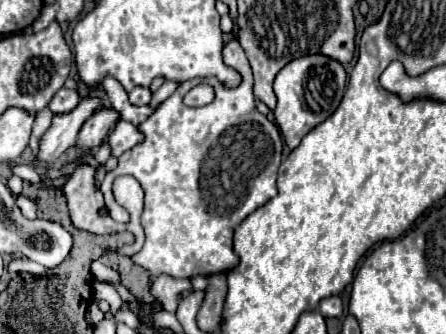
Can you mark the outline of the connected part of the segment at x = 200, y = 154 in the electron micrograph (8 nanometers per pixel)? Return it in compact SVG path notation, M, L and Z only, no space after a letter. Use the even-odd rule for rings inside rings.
M233 38L223 46L225 66L241 74L241 84L227 88L219 78L195 78L183 82L157 110L139 124L139 130L145 134L143 144L123 152L115 170L107 172L101 192L105 196L105 206L109 216L117 222L127 222L129 214L121 208L113 194L111 184L121 174L131 174L137 178L145 192L145 208L141 214L141 226L145 230L143 248L131 258L135 264L143 266L151 276L167 274L171 278L193 278L193 276L211 276L219 272L229 272L239 264L239 256L233 252L233 232L235 228L259 206L271 200L277 194L277 170L282 162L283 140L279 128L263 116L255 106L253 96L253 76L249 60L241 44ZM195 84L211 84L215 88L215 100L203 108L189 108L183 104L183 96Z

